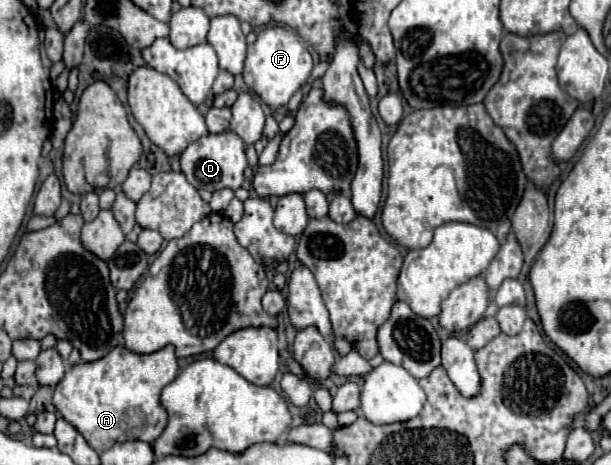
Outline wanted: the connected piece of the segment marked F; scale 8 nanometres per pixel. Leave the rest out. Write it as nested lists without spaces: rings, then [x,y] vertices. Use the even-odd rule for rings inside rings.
[[[265,27],[257,33],[257,41],[247,47],[247,59],[243,69],[245,85],[259,95],[259,99],[271,109],[287,105],[291,95],[301,87],[313,69],[313,57],[301,37],[285,27]]]

